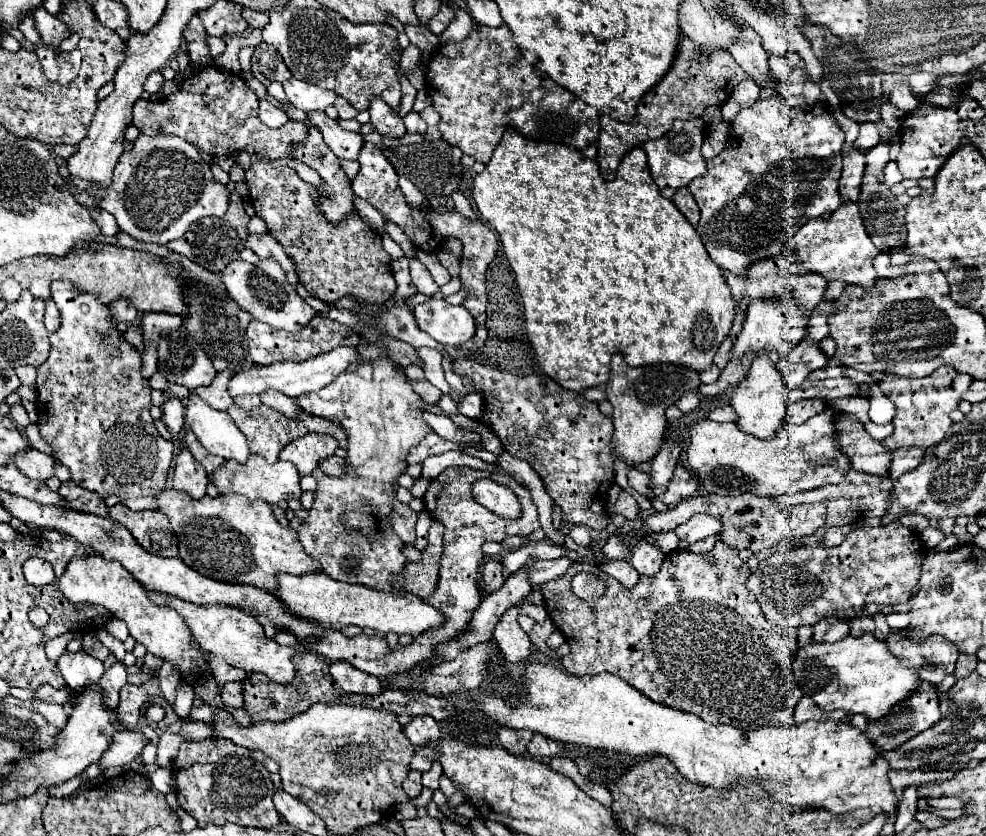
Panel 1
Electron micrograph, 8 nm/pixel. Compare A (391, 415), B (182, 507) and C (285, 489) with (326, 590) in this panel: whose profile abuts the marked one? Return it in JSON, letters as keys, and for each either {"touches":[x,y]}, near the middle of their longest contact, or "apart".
{"A":{"touches":[362,584]},"B":{"touches":[293,575]},"C":"apart"}

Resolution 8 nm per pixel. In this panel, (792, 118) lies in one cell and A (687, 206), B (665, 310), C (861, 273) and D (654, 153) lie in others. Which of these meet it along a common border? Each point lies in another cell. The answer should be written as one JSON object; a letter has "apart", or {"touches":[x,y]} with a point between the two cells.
{"A":{"touches":[697,204]},"B":{"touches":[706,249]},"C":{"touches":[810,219]},"D":{"touches":[699,176]}}

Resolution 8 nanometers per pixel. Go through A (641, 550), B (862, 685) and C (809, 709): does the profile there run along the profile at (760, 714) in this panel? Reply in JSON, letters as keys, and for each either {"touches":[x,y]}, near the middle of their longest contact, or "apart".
{"A":{"touches":[657,572]},"B":{"touches":[794,675]},"C":{"touches":[793,710]}}

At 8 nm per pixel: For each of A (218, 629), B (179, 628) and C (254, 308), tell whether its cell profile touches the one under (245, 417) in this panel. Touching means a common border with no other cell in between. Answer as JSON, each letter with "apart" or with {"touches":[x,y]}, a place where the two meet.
{"A":"apart","B":"apart","C":"apart"}

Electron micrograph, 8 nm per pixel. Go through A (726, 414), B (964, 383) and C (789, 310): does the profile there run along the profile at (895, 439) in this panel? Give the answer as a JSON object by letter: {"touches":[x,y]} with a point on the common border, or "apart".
{"A":"apart","B":{"touches":[953,387]},"C":"apart"}

